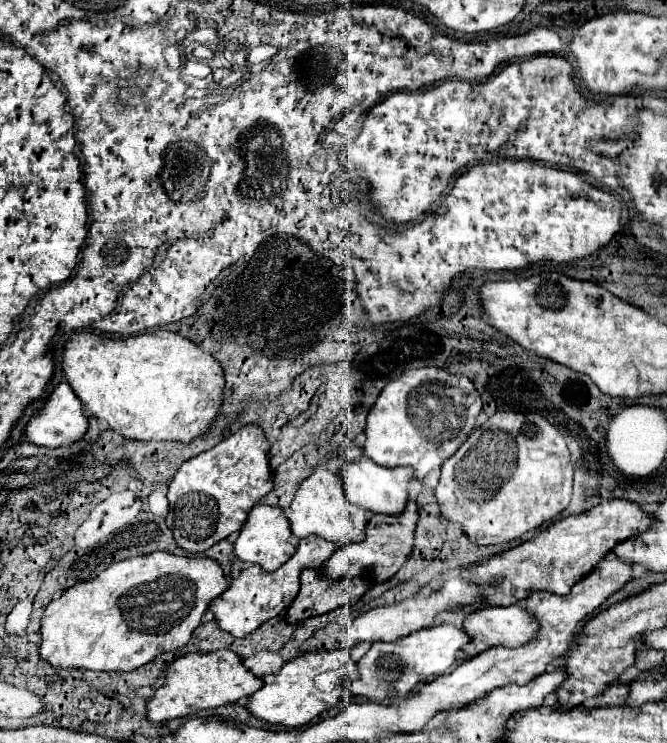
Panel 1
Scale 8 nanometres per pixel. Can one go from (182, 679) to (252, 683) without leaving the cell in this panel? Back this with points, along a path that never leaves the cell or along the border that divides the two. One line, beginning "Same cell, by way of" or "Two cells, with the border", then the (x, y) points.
Same cell, by way of (200, 684), (233, 672)

